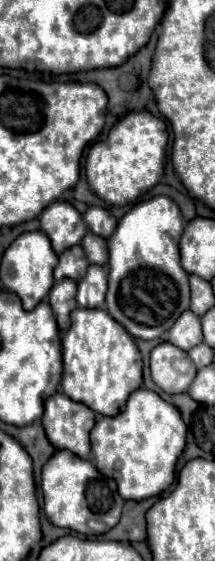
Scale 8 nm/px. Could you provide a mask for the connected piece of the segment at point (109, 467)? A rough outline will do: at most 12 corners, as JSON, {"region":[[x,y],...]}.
{"region":[[141,387],[99,417],[93,463],[123,499],[175,481],[188,427]]}

